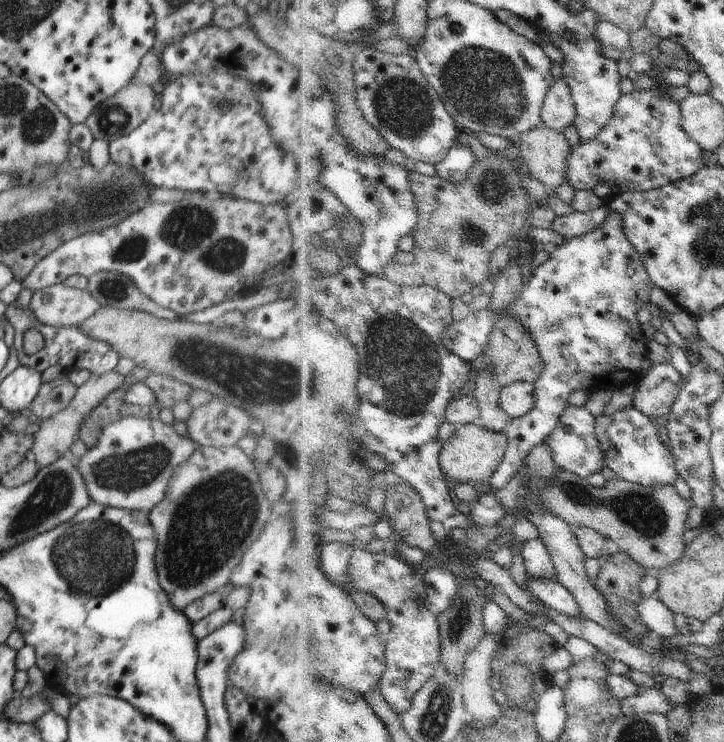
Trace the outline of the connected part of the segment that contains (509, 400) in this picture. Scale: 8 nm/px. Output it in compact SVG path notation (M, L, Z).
M522 381L503 388L501 394L502 406L514 419L530 414L537 405L537 390L535 383Z

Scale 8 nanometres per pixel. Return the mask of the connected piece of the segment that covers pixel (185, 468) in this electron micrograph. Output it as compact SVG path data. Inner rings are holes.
M238 445L226 448L198 446L184 465L174 468L173 474L162 502L150 510L149 520L158 542L154 554L158 582L172 606L183 611L191 602L223 590L232 571L242 562L243 555L256 542L278 507L264 496L259 471Z

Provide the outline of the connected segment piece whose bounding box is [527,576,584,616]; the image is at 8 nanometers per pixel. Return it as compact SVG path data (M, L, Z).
M557 576L544 578L544 580L530 580L528 578L527 587L537 598L550 604L552 608L560 610L562 614L582 616L584 613L578 598L563 582L558 580Z

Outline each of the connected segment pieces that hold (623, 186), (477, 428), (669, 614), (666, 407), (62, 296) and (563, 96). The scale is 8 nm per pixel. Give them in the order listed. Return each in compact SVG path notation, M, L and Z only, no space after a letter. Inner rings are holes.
M660 82L656 88L650 90L634 90L624 94L618 102L616 112L602 128L602 132L592 138L590 142L580 142L573 148L570 154L570 172L568 172L568 184L574 185L577 191L593 190L598 184L609 184L615 186L615 193L626 194L626 192L648 192L654 189L665 187L691 176L697 175L704 168L704 146L694 140L689 132L686 132L684 125L684 114L682 102L674 100L666 94L666 88L676 88L672 84Z
M468 423L459 426L453 439L446 443L442 452L442 468L446 472L446 478L453 485L460 482L488 482L496 476L502 464L506 460L510 448L510 440L507 432L494 432L490 428L476 423Z
M645 596L645 599L640 603L640 614L657 636L670 638L670 636L681 634L676 626L674 609L659 597Z
M674 363L654 367L638 384L632 404L652 418L670 414L685 387L684 374Z
M64 283L38 290L29 305L40 324L53 327L78 327L100 307L87 290L68 288Z
M558 78L553 88L550 88L542 110L543 122L550 128L565 132L575 124L577 116L578 106L572 87L566 82L566 78Z

